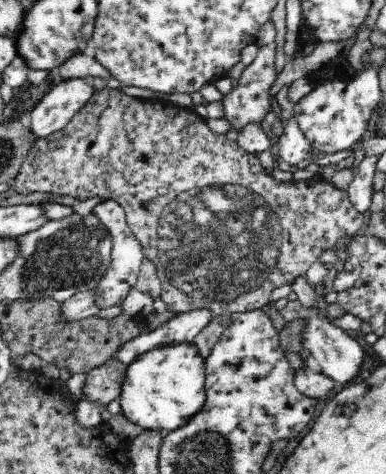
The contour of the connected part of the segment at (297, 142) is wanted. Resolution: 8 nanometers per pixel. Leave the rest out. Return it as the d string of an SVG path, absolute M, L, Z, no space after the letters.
M295 114L287 119L287 126L278 138L278 154L291 166L307 159L312 152L310 141L303 134Z

